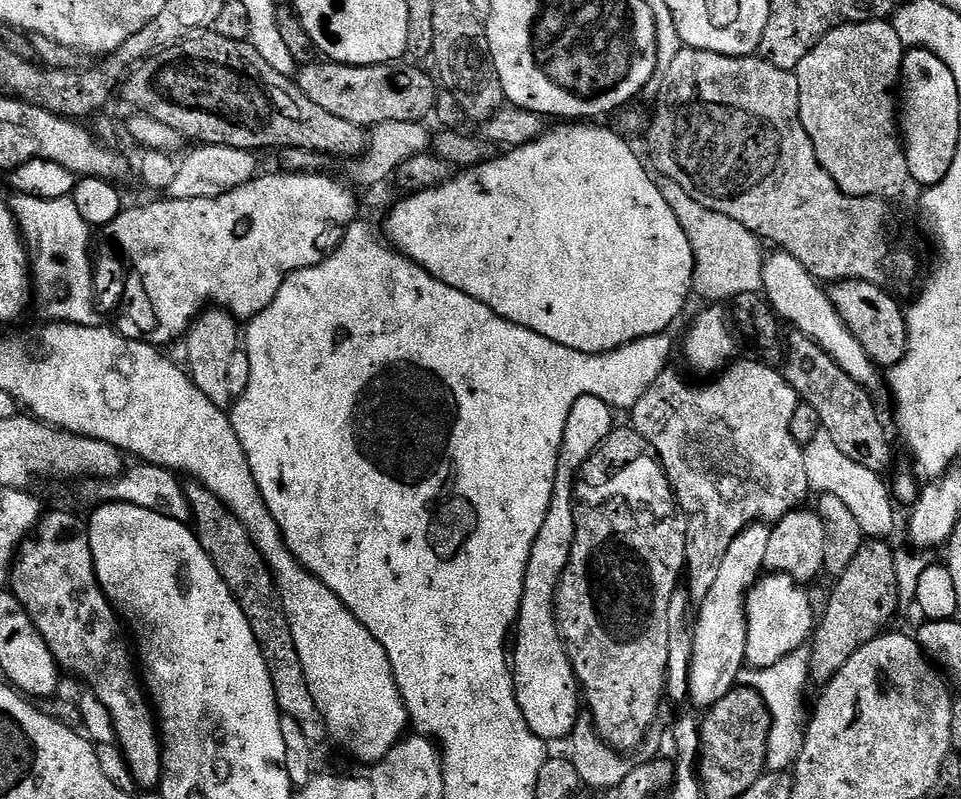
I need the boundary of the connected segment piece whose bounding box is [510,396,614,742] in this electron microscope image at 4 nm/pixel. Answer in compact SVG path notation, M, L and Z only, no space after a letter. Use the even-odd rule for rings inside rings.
M579 396L578 402L570 410L570 418L566 418L566 434L562 434L562 450L558 454L558 470L554 478L554 494L550 498L550 510L546 510L546 522L542 522L542 530L538 530L538 538L534 542L534 550L530 552L530 562L526 568L526 582L522 590L522 606L520 617L514 625L514 647L510 652L510 663L516 682L516 697L522 710L522 718L526 718L526 726L538 740L551 742L571 737L577 731L576 719L582 712L582 693L580 684L572 669L568 653L564 651L564 639L560 636L560 628L556 620L556 589L560 587L562 574L568 568L572 557L572 547L576 545L576 509L578 501L574 495L576 482L580 475L580 467L602 446L614 427L614 410L602 398L597 396Z

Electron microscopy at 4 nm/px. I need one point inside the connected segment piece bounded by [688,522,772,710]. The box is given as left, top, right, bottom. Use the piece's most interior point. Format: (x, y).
(720, 630)

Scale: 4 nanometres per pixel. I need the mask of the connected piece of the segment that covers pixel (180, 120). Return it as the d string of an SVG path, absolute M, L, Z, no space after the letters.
M215 30L197 34L191 40L183 40L181 44L159 52L151 60L145 60L127 77L122 96L123 92L125 98L136 107L133 109L162 122L162 126L170 126L170 130L178 130L185 141L197 140L197 145L200 146L217 144L254 153L259 153L260 148L300 148L324 158L355 158L367 149L370 139L369 129L354 122L346 122L346 118L329 114L327 110L322 110L322 106L314 106L314 102L310 102L310 98L302 94L295 79L278 74L278 70L269 66L251 44L222 38Z

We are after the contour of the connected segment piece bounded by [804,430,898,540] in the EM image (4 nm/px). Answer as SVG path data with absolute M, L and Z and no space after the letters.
M821 430L804 448L804 461L806 462L806 478L817 493L839 498L854 514L858 526L862 526L865 537L874 540L888 540L896 532L896 508L897 501L894 499L889 485L884 484L885 477L874 470L866 470L858 462L846 458L842 450L830 434Z

